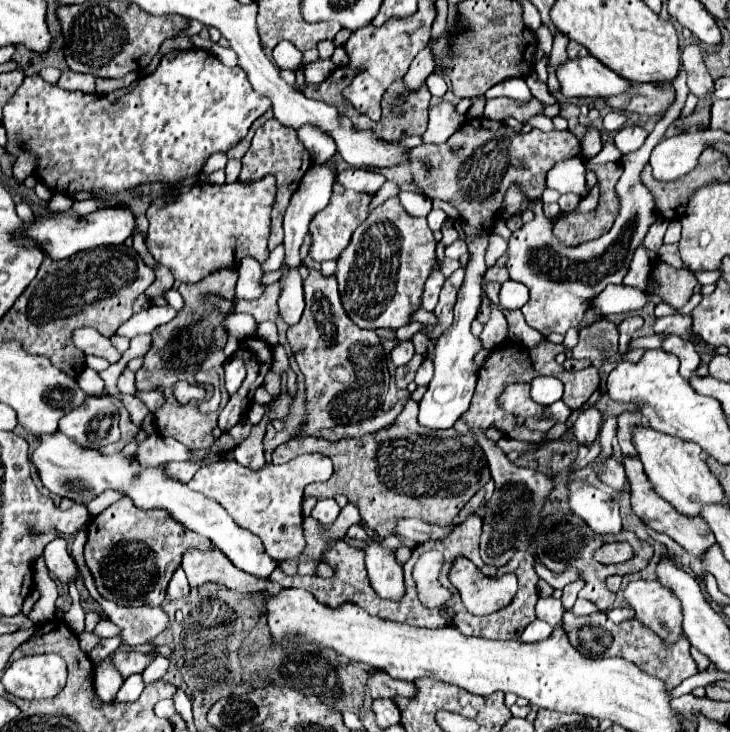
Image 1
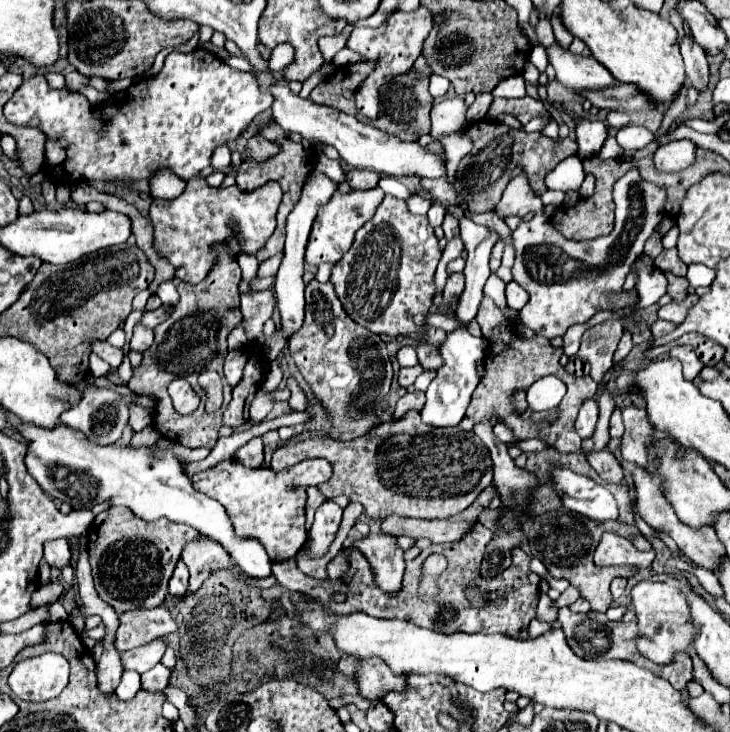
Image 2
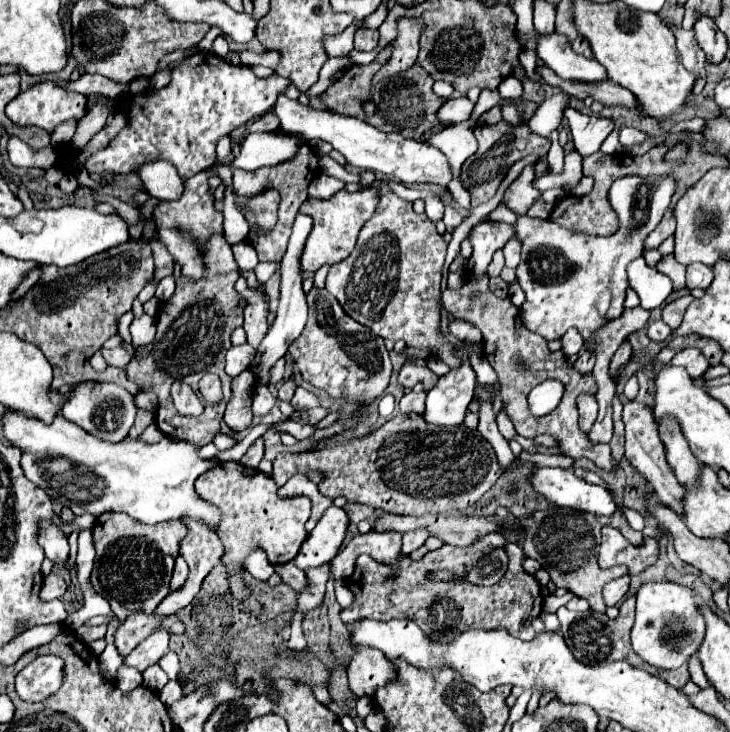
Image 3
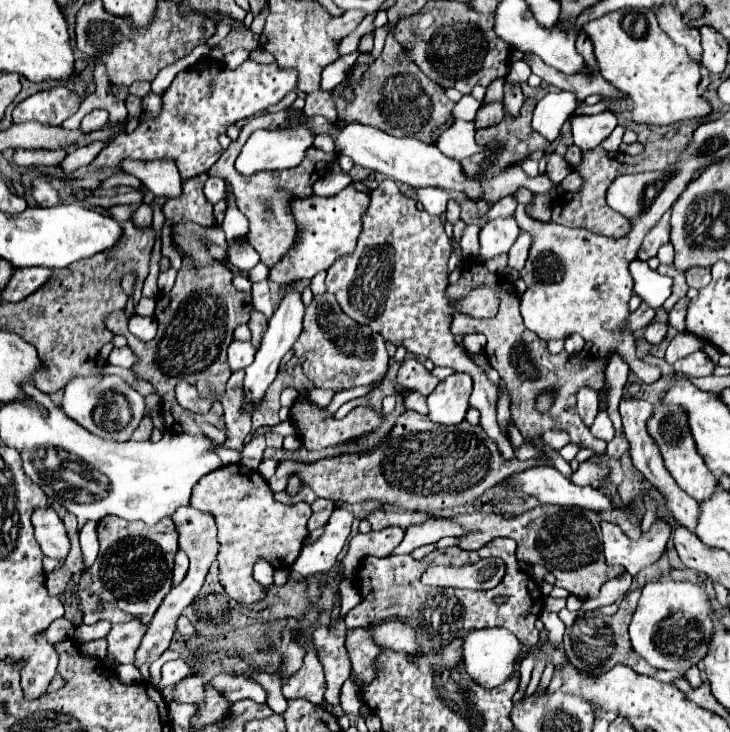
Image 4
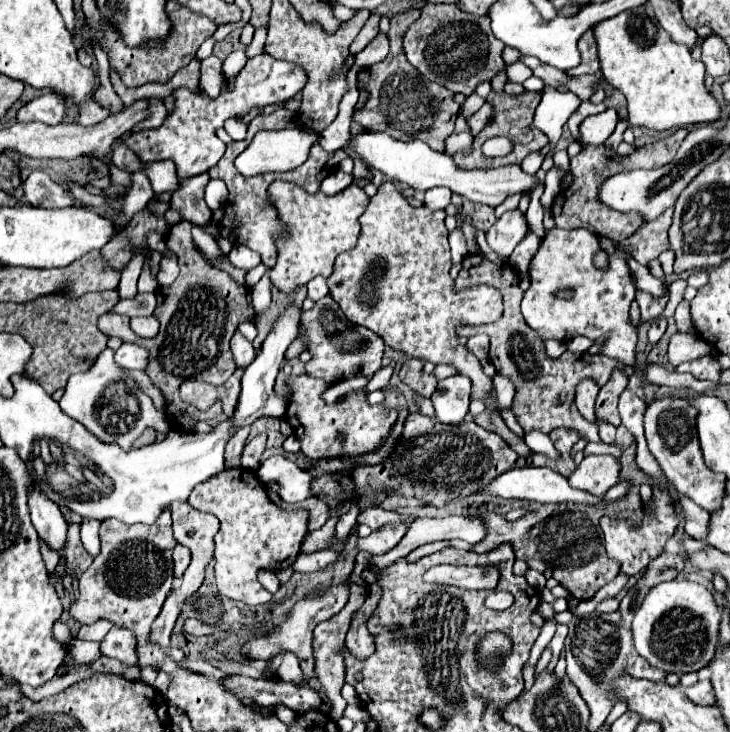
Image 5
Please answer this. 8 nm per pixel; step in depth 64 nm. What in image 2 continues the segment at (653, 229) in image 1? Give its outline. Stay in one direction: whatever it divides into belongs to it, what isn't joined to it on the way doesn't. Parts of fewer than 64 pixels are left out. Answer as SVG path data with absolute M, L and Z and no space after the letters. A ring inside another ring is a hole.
M654 230L652 235L646 241L644 245L644 253L650 258L655 260L655 258L663 251L663 246L661 238L658 235L658 231Z

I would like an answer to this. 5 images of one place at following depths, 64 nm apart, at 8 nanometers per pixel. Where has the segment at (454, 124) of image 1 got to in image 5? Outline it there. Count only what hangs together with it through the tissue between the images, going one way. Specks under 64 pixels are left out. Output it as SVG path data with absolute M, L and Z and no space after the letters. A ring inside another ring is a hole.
M470 94L466 100L464 100L464 104L460 106L460 116L464 116L464 118L470 118L480 106L484 104L484 100L480 98L480 96L476 96L476 94Z

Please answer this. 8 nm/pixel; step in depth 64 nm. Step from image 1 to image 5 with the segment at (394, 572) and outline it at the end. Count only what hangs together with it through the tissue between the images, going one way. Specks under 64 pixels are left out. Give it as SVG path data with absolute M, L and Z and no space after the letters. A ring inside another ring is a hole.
M394 522L394 524L386 524L384 528L372 532L370 536L366 538L358 538L356 542L356 548L362 552L370 552L372 556L376 554L386 554L388 550L392 550L400 540L402 536L406 534L406 524L404 522Z

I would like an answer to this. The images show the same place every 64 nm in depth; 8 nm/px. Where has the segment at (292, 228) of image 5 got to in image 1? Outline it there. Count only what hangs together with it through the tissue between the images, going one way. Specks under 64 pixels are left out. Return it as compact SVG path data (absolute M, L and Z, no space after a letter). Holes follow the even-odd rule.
M346 190L344 194L334 194L328 202L328 206L324 210L320 210L312 222L310 222L310 234L312 234L312 248L310 248L310 256L316 262L324 262L324 260L336 260L340 256L340 252L348 246L352 232L366 220L368 216L368 204L370 204L370 194L364 192L354 192L354 190Z

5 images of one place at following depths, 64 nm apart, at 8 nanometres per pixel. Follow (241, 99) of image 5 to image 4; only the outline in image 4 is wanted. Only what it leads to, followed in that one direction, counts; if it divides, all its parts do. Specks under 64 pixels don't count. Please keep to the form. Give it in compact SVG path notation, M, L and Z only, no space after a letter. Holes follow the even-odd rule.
M200 58L194 66L178 72L170 88L162 94L162 110L156 118L142 120L134 132L114 138L92 162L94 168L116 168L124 160L174 160L182 180L208 172L220 158L222 150L218 136L228 126L264 112L268 106L278 104L288 92L296 90L296 72L284 72L278 64L262 66L246 60L242 66L230 70L224 64Z

